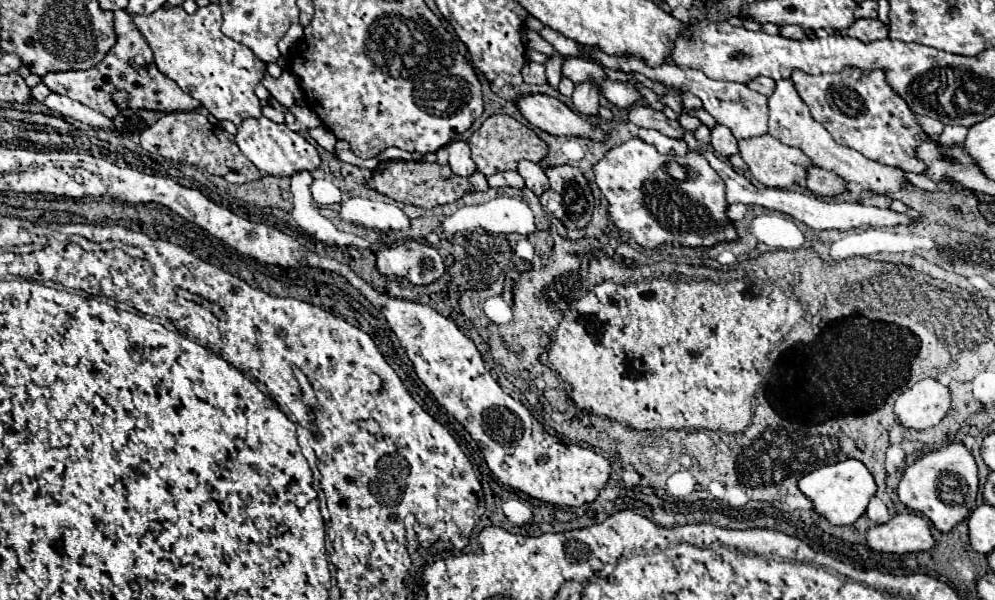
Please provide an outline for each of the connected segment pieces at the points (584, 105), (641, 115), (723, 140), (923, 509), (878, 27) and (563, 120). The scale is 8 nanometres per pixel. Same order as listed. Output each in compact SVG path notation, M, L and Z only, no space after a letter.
M585 80L581 84L575 86L575 92L573 92L573 104L575 108L585 114L585 116L591 116L591 114L597 114L599 110L599 104L601 102L601 92L599 92L599 84L593 82L593 80Z
M635 104L635 106L629 108L627 116L629 116L629 122L637 124L639 128L653 128L657 132L663 132L665 136L671 136L671 138L681 138L683 136L683 128L679 126L679 122L665 118L663 112L657 112L649 106Z
M721 124L711 128L711 146L719 156L725 156L725 158L729 158L731 154L737 152L735 136L731 132L727 132L727 128L723 128Z
M951 442L909 464L899 482L897 494L907 508L927 516L937 530L949 532L975 508L977 482L979 478L973 452L963 442Z
M861 18L857 20L849 30L847 30L847 36L851 38L857 38L861 42L873 42L873 40L883 40L889 36L889 26L885 26L881 20L877 18Z
M545 94L521 96L517 108L529 120L529 124L553 136L579 136L579 138L589 138L593 142L607 140L607 134L599 126L591 124L585 116L573 112L557 98Z

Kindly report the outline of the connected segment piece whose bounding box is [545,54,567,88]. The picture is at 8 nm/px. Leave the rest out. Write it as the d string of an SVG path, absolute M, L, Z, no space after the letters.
M553 54L553 56L549 58L549 62L545 64L545 68L547 68L547 78L549 78L549 86L553 86L553 88L557 88L559 80L561 80L561 68L563 68L565 58L567 58L567 56Z

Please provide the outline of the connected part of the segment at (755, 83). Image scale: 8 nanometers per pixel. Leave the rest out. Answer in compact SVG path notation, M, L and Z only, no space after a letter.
M759 76L753 78L753 80L749 80L747 86L749 86L751 90L755 90L755 92L761 92L761 94L769 96L769 94L771 94L771 88L775 88L775 81L768 77Z

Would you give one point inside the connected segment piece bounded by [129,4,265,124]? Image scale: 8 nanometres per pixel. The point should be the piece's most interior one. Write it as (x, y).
(190, 49)

